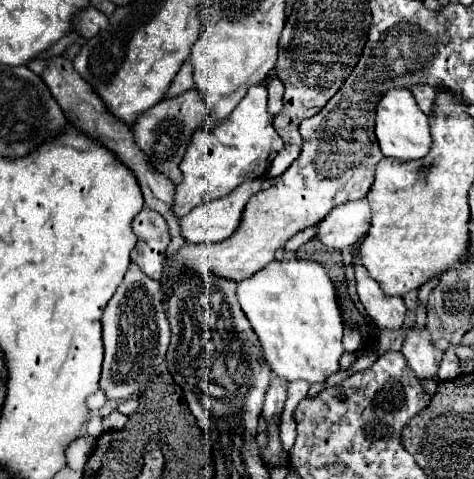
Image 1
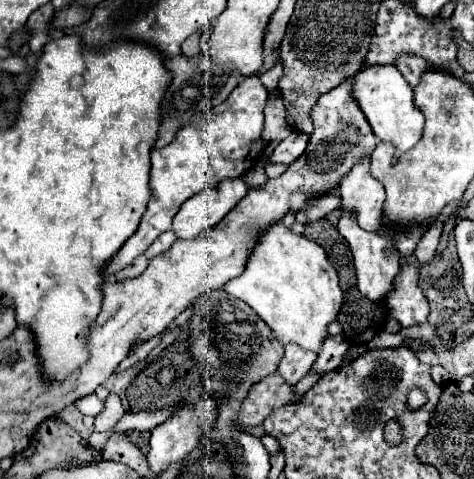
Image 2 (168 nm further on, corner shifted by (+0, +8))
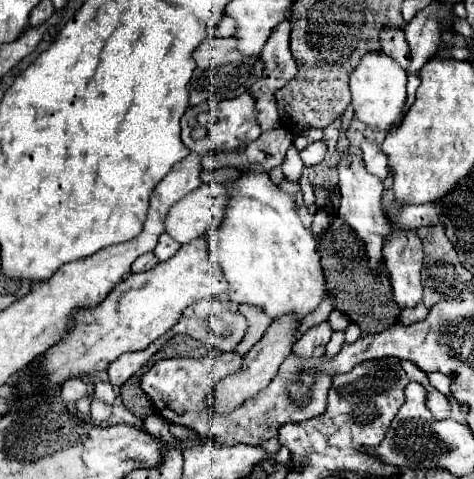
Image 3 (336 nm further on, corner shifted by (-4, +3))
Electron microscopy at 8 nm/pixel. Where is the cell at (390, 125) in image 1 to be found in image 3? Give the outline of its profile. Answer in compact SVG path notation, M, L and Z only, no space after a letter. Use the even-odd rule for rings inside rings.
M368 53L360 59L360 65L350 75L352 107L356 119L374 131L388 133L404 115L406 107L406 73L384 53Z

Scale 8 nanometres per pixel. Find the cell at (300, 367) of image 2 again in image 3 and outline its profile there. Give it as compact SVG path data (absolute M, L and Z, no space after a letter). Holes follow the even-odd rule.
M320 323L312 329L308 329L294 345L292 345L292 353L300 359L318 359L324 355L324 347L330 341L332 329L328 327L328 323Z

